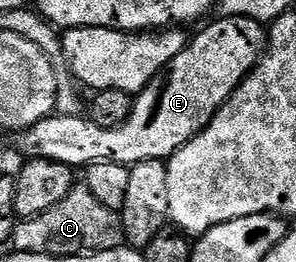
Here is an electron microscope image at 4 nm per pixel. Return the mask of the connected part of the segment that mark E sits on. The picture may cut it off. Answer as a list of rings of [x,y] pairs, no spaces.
[[[247,16],[218,17],[216,21],[210,26],[202,25],[202,30],[186,41],[183,52],[179,52],[179,56],[175,56],[171,64],[164,66],[149,81],[147,88],[143,88],[134,97],[131,116],[127,116],[123,124],[115,128],[99,128],[99,124],[95,124],[88,116],[54,113],[16,135],[17,150],[22,154],[22,159],[55,160],[74,168],[84,168],[96,162],[114,162],[132,168],[143,160],[168,160],[175,151],[183,148],[183,144],[187,144],[199,132],[203,132],[203,128],[207,128],[215,112],[223,108],[223,104],[239,88],[241,81],[249,75],[265,53],[267,30],[262,23]]]

